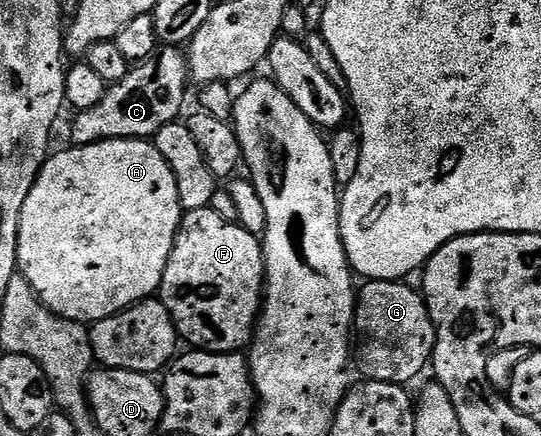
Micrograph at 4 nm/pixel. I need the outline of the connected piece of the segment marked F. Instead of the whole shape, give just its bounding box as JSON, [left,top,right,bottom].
[160,208,266,354]

